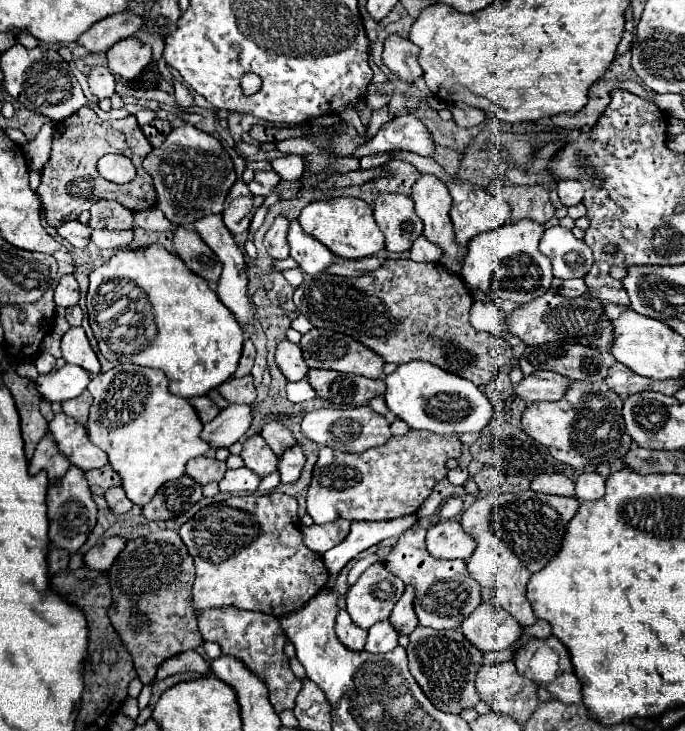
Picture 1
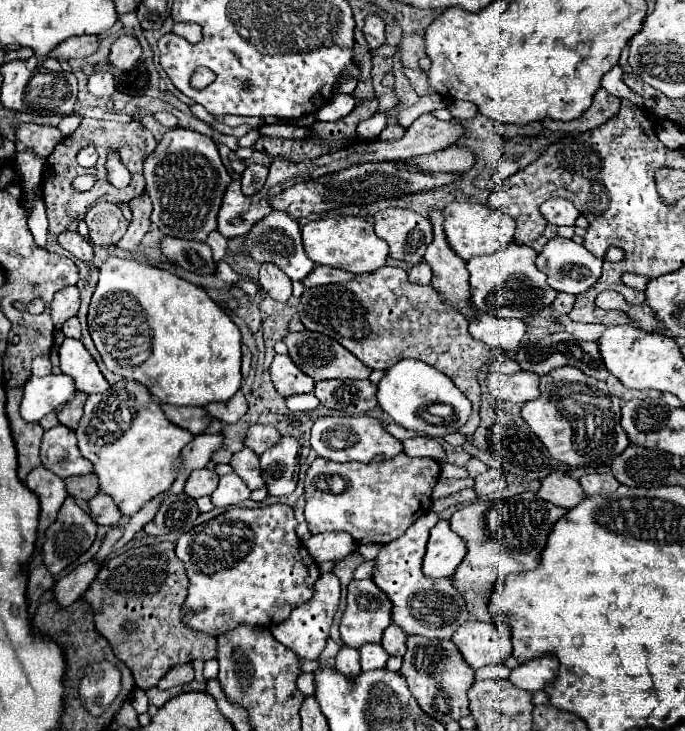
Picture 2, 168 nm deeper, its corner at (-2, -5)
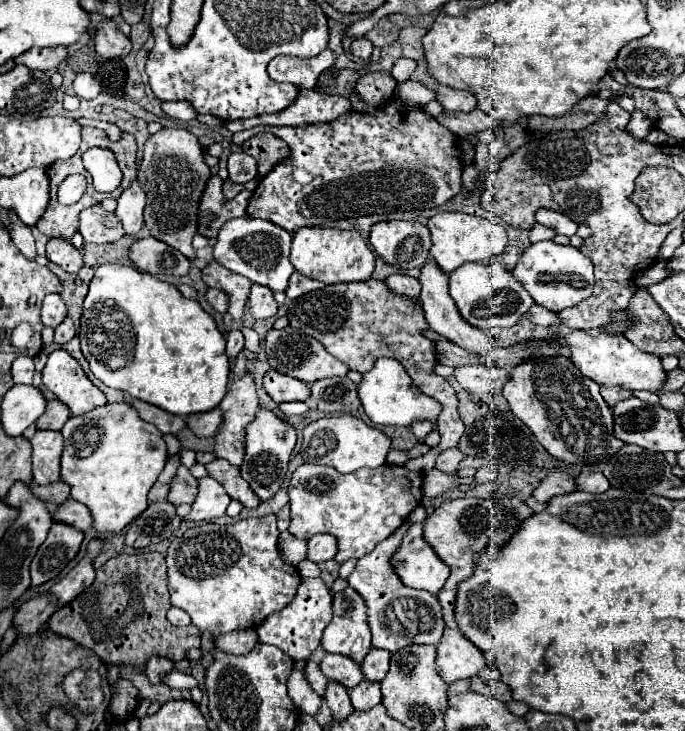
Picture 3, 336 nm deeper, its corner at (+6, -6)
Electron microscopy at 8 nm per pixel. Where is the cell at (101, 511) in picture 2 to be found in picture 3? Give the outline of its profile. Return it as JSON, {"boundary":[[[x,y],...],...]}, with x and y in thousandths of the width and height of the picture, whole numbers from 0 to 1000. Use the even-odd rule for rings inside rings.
{"boundary":[[[98,683],[77,699],[77,715],[98,715],[124,729],[127,724],[133,724],[133,702],[124,691]]]}

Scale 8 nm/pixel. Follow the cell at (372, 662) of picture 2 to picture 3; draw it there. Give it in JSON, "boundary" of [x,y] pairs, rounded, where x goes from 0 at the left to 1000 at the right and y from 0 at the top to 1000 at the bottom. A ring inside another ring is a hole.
{"boundary":[[[474,896],[466,904],[466,915],[477,929],[489,929],[489,934],[501,934],[501,940],[507,943],[515,943],[530,929],[527,910],[504,896]]]}

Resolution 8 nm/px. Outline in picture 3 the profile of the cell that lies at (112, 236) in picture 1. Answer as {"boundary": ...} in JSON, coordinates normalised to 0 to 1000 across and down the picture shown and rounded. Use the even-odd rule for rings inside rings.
{"boundary":[[[197,245],[191,256],[185,256],[177,264],[168,286],[168,294],[177,300],[185,321],[197,321],[209,311],[209,283],[212,283],[212,264],[203,256],[203,248]]]}

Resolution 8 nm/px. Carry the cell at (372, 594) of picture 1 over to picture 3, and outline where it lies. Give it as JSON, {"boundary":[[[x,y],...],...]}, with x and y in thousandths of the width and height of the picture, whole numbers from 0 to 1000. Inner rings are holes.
{"boundary":[[[504,803],[486,814],[486,847],[472,863],[469,885],[477,893],[507,896],[518,907],[527,907],[542,888],[536,830],[518,806]]]}

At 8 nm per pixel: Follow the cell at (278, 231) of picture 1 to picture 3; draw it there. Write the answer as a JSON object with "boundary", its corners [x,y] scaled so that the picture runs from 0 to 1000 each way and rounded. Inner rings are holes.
{"boundary":[[[369,390],[366,404],[364,404],[364,423],[366,423],[366,431],[372,434],[372,439],[401,434],[404,431],[404,415],[399,409],[399,401],[390,393]]]}

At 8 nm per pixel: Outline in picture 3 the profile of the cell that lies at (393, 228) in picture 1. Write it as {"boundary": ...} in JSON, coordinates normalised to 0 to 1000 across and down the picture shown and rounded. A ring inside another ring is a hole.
{"boundary":[[[565,302],[542,311],[539,332],[545,343],[585,371],[618,365],[626,354],[626,313],[612,302]]]}

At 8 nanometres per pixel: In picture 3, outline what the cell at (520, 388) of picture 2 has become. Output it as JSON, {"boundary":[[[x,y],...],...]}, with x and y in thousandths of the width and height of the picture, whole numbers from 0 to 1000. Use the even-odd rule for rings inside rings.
{"boundary":[[[679,499],[679,502],[664,502],[661,516],[667,524],[688,535],[688,538],[726,538],[734,532],[734,527],[743,518],[743,510],[731,502],[708,502],[708,499]]]}

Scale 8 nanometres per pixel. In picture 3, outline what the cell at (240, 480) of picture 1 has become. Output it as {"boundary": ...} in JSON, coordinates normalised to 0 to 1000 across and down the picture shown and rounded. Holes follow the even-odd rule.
{"boundary":[[[296,653],[288,658],[288,680],[279,688],[279,699],[267,713],[308,713],[328,705],[334,691],[334,680],[326,672],[323,661],[308,653]]]}

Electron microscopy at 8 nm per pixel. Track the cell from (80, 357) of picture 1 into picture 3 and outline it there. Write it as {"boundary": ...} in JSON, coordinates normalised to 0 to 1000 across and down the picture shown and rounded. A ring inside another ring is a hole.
{"boundary":[[[92,477],[72,486],[63,505],[63,527],[101,557],[104,568],[124,568],[145,554],[156,554],[156,543],[127,518],[118,499]]]}

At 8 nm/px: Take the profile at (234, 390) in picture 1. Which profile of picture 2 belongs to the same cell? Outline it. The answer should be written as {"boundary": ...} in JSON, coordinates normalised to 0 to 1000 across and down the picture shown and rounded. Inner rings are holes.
{"boundary":[[[349,534],[340,544],[334,544],[331,550],[311,550],[308,555],[299,555],[302,564],[311,569],[311,572],[320,572],[323,577],[331,577],[331,580],[340,580],[346,577],[358,564],[361,564],[361,544],[358,539]]]}

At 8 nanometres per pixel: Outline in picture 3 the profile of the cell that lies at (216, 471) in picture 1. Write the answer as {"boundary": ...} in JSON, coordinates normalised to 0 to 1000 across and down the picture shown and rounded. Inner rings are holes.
{"boundary":[[[261,639],[255,655],[250,658],[250,672],[244,674],[244,685],[253,691],[279,688],[288,677],[288,655],[276,647],[273,639]]]}

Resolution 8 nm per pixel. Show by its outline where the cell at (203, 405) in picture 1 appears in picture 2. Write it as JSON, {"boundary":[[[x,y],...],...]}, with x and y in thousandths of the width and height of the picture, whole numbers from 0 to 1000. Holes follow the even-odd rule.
{"boundary":[[[235,553],[235,558],[238,558],[238,564],[244,566],[244,572],[253,580],[258,580],[264,585],[273,585],[282,594],[299,591],[299,585],[308,577],[308,569],[293,555],[250,555],[250,553]]]}

